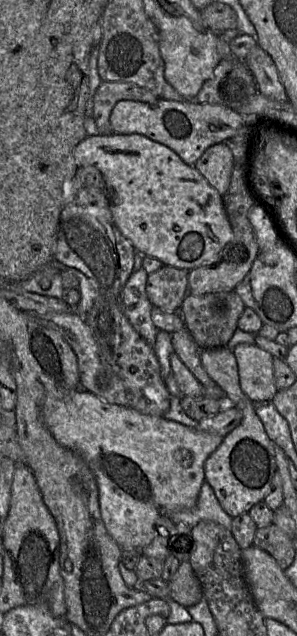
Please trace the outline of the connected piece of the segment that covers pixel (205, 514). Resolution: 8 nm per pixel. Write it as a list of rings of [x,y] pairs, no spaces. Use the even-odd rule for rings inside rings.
[[[205,480],[201,486],[196,505],[191,509],[175,512],[169,517],[174,524],[193,527],[200,521],[208,520],[231,530],[232,517],[228,515],[218,501],[211,485]]]

